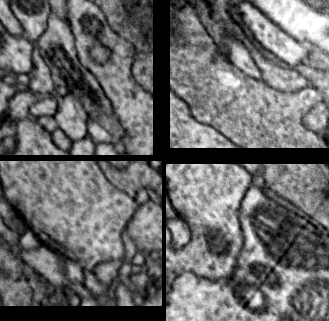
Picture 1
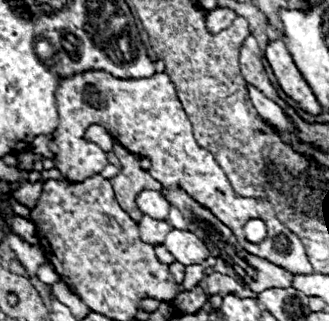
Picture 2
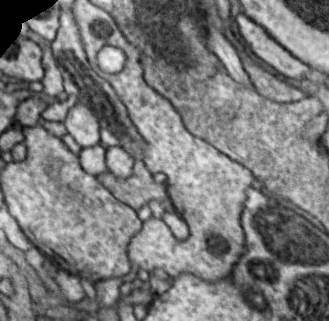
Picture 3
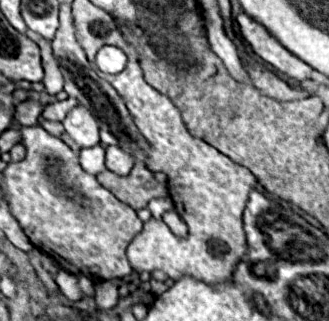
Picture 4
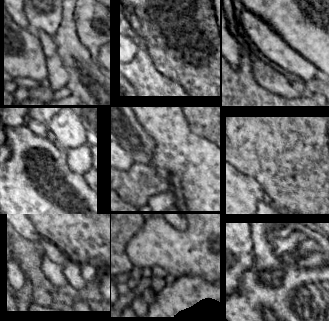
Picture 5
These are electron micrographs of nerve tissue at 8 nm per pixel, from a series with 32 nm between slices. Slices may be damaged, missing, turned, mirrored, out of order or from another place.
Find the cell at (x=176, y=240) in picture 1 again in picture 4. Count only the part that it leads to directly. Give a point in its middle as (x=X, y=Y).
(x=177, y=225)

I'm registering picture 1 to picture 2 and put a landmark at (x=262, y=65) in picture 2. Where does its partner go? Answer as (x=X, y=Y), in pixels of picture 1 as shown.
(x=280, y=66)

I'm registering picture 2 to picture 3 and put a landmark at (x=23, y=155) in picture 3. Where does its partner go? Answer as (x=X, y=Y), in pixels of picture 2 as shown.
(x=145, y=301)

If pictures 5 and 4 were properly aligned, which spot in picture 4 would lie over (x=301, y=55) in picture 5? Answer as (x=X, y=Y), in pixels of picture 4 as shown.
(x=299, y=56)

